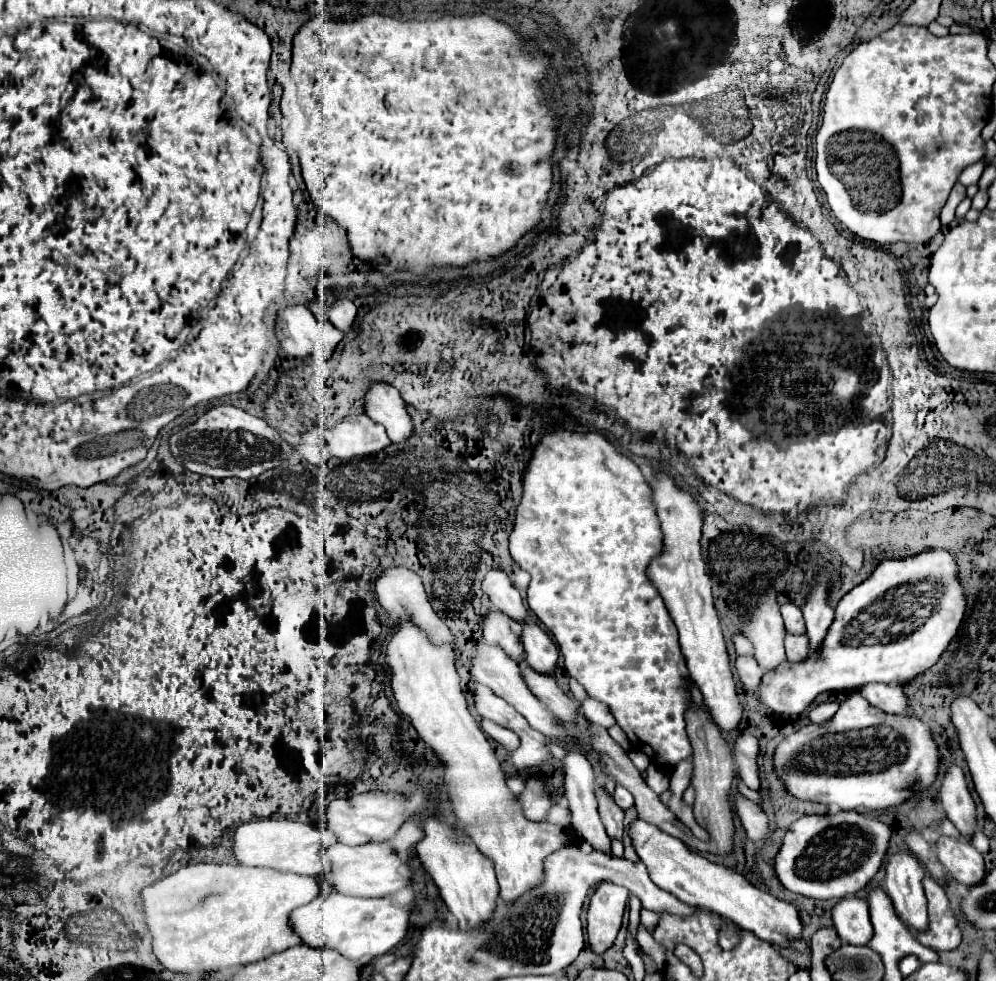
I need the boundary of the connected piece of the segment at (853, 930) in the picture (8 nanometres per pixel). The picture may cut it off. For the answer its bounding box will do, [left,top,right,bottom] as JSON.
[831,895,873,945]

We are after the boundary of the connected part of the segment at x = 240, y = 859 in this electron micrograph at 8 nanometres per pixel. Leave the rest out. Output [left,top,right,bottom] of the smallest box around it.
[233,821,335,875]

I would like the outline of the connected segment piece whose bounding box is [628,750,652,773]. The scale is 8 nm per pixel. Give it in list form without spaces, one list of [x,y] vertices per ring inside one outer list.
[[[631,750],[628,753],[628,755],[640,773],[645,773],[647,767],[652,762],[652,760],[647,755],[645,755],[642,751]]]

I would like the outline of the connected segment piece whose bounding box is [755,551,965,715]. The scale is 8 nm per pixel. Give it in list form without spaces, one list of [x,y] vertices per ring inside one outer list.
[[[925,551],[907,559],[883,561],[861,585],[853,587],[837,605],[835,619],[827,629],[825,639],[817,651],[811,651],[803,663],[783,661],[771,671],[765,671],[755,695],[775,713],[799,715],[809,703],[825,691],[859,689],[865,683],[893,683],[907,681],[927,671],[947,649],[955,637],[965,613],[963,589],[955,581],[955,561],[947,551]]]

